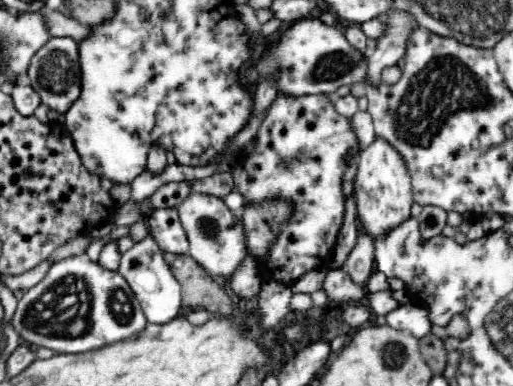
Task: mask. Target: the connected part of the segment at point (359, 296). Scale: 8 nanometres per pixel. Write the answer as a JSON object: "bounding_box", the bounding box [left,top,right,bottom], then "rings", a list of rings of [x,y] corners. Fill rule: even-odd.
{"bounding_box":[323,267,366,303],"rings":[[[342,267],[331,268],[325,273],[323,281],[328,299],[335,303],[357,303],[363,301],[366,289],[357,285]]]}

